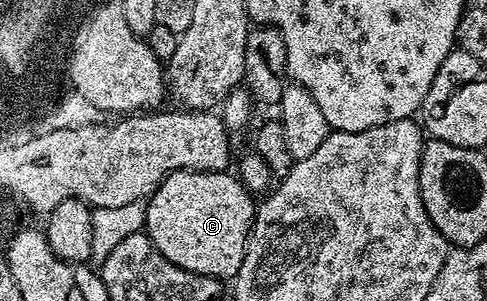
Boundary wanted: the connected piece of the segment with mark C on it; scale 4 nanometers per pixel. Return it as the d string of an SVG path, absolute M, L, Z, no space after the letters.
M230 171L173 172L146 201L145 231L169 262L198 276L216 276L227 282L241 270L245 258L257 207L251 199L252 193Z

